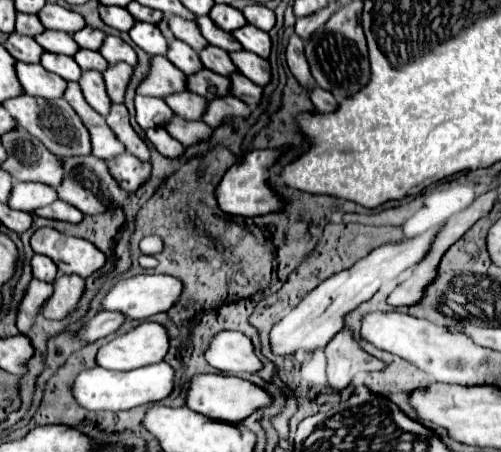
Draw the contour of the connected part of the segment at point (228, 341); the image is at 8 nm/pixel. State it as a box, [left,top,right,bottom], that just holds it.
[206,331,262,373]

